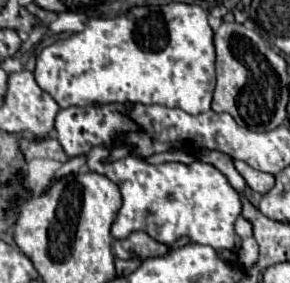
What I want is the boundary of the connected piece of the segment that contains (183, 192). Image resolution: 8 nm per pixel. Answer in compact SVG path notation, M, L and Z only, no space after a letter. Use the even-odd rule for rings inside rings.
M94 146L88 152L88 168L108 176L122 192L124 202L112 226L112 236L116 240L122 240L136 230L144 230L162 244L174 244L178 238L186 236L192 242L208 244L216 250L234 248L234 222L242 214L242 198L218 168L202 160L194 160L192 164L166 162L152 166L136 156L104 162L108 154L110 148Z

